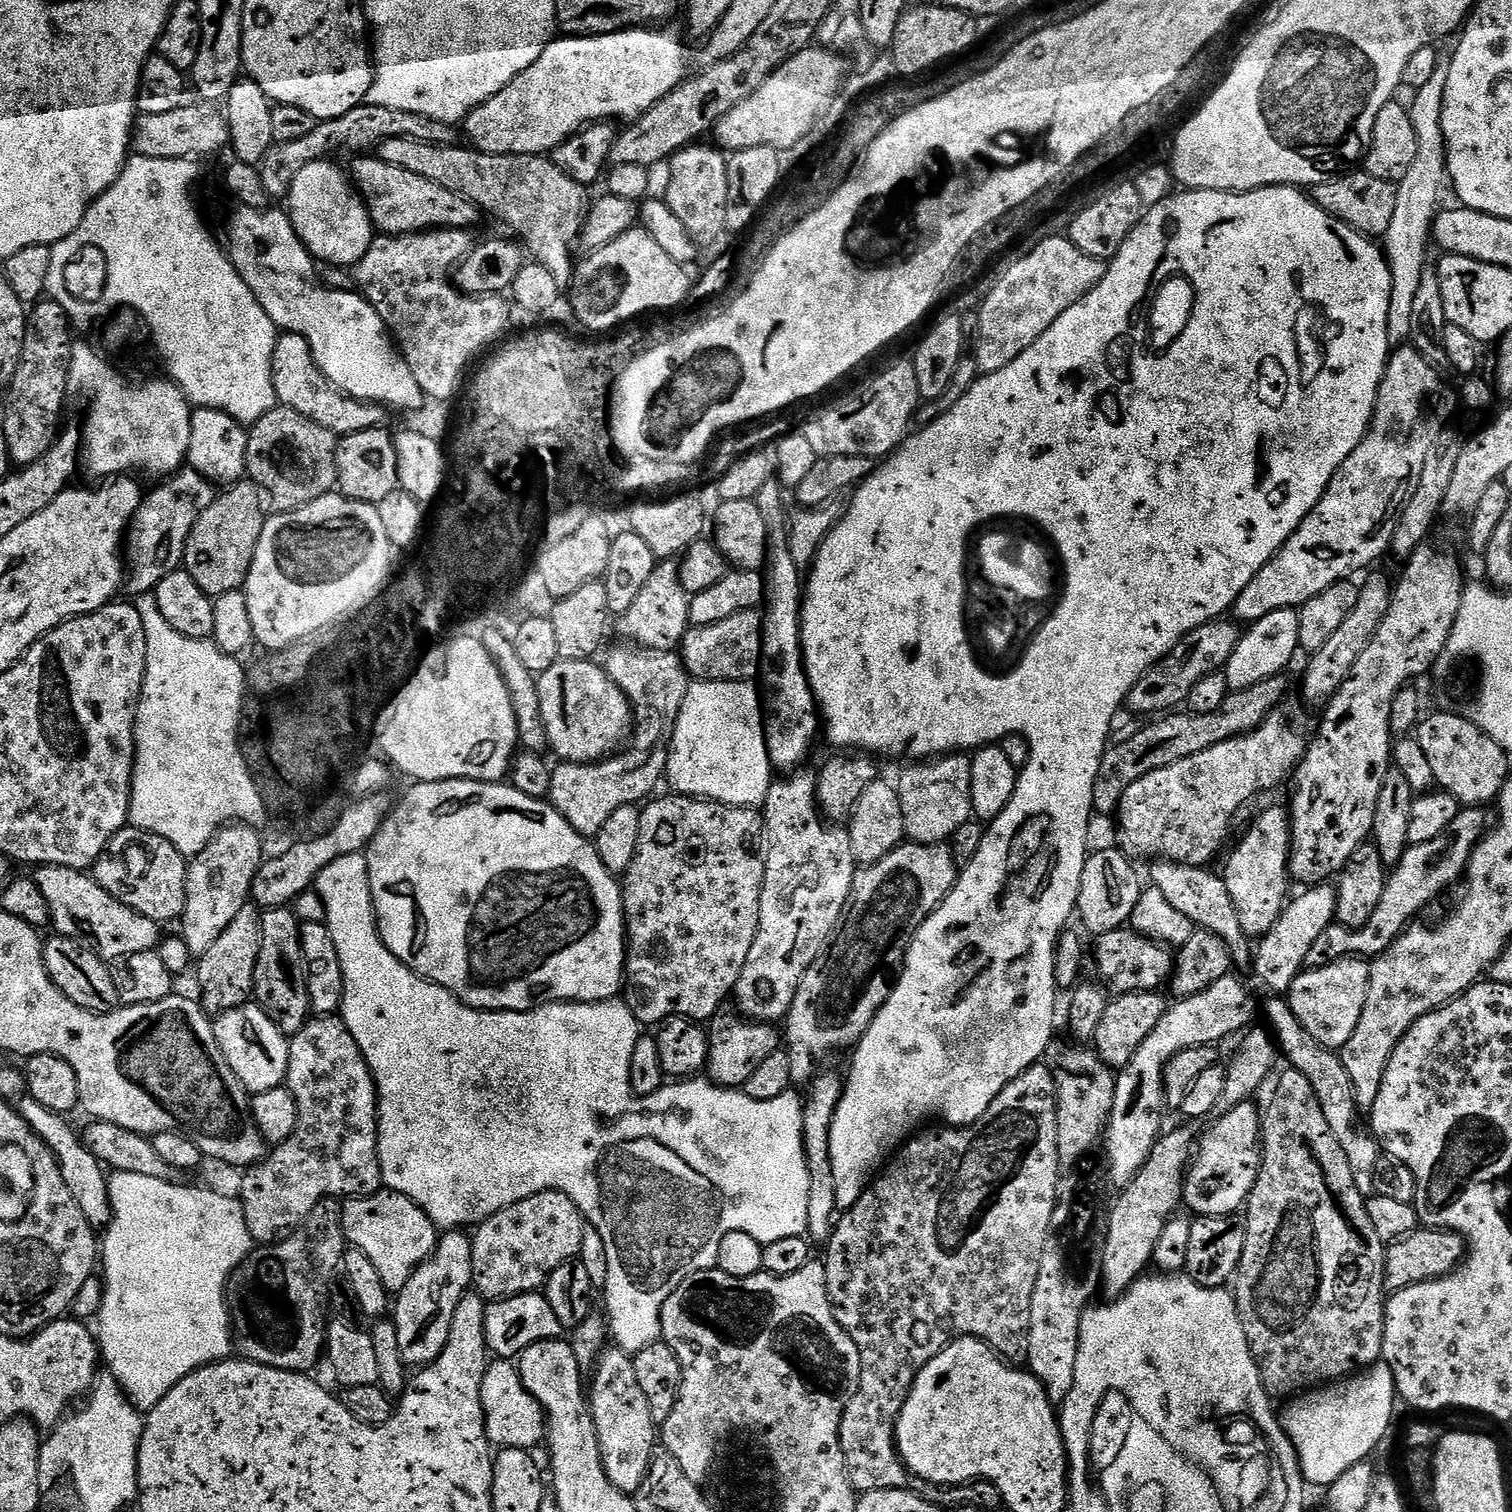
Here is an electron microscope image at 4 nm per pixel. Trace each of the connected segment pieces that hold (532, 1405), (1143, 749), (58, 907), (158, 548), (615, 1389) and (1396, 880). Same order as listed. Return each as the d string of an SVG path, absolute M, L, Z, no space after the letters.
M496 1358L491 1361L482 1378L480 1387L482 1398L482 1410L484 1411L484 1429L488 1435L489 1444L497 1449L522 1448L525 1450L535 1449L535 1444L545 1439L546 1417L544 1408L526 1390L526 1386L520 1377L519 1367L515 1363L504 1358Z
M1284 674L1271 676L1262 682L1254 682L1254 686L1246 686L1246 690L1229 691L1226 702L1222 702L1218 710L1210 710L1210 714L1176 710L1171 714L1161 715L1153 719L1156 720L1153 724L1126 737L1121 744L1113 743L1098 766L1093 809L1097 813L1115 813L1122 802L1122 794L1130 786L1134 786L1138 778L1154 770L1162 770L1162 766L1174 766L1174 762L1182 762L1182 758L1190 758L1190 754L1202 754L1202 750L1210 750L1210 746L1218 746L1218 742L1255 732L1258 726L1262 726L1262 722L1266 722L1271 712L1281 707L1280 702L1288 692L1286 677Z
M42 866L35 871L34 879L50 906L51 927L59 935L82 942L105 962L124 960L130 954L151 952L162 939L161 925L106 894L106 890L102 890L100 883L87 871Z
M191 466L167 477L152 493L145 495L140 508L132 515L126 533L126 588L132 594L148 594L156 589L166 574L183 565L186 542L194 522L206 506L216 499L218 492L212 481Z
M615 1346L605 1347L590 1376L590 1403L606 1476L610 1482L614 1482L614 1486L618 1486L618 1490L634 1494L647 1478L648 1467L652 1465L653 1455L657 1451L658 1426L654 1418L650 1418L650 1405L646 1402L646 1394L642 1394L642 1385L638 1383L634 1370L634 1359L629 1353Z
M1480 806L1465 807L1454 818L1454 822L1450 822L1450 826L1446 826L1446 830L1442 830L1442 834L1438 834L1438 838L1430 838L1430 842L1414 844L1407 848L1402 859L1391 869L1386 886L1382 890L1382 902L1378 902L1378 910L1374 910L1370 922L1366 922L1366 926L1361 928L1347 928L1340 923L1333 922L1329 928L1322 930L1322 935L1314 941L1314 946L1308 955L1307 967L1321 968L1327 964L1334 964L1337 960L1381 956L1404 933L1406 925L1417 919L1416 912L1422 911L1427 904L1434 903L1444 891L1447 893L1449 889L1460 883L1467 869L1468 859L1471 858L1473 850L1486 835L1484 812L1485 809Z

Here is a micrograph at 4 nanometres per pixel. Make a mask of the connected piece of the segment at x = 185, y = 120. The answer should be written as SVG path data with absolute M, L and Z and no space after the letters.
M190 102L182 110L170 110L170 114L141 115L137 119L132 137L135 155L167 160L191 160L220 152L229 147L230 129L228 117L216 106Z

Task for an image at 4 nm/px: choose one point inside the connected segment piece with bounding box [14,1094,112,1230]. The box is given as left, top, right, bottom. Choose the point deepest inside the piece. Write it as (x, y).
(80, 1168)

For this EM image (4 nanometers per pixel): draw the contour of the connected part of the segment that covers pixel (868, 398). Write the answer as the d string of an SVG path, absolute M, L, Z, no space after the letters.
M905 358L897 362L893 368L885 370L881 376L873 378L869 384L856 388L853 392L845 394L841 400L836 400L825 412L812 416L805 422L802 435L810 442L820 458L825 456L866 456L869 458L887 457L904 443L909 435L908 423L916 412L916 407L921 407L920 391L918 390L918 374L914 374L911 359Z

